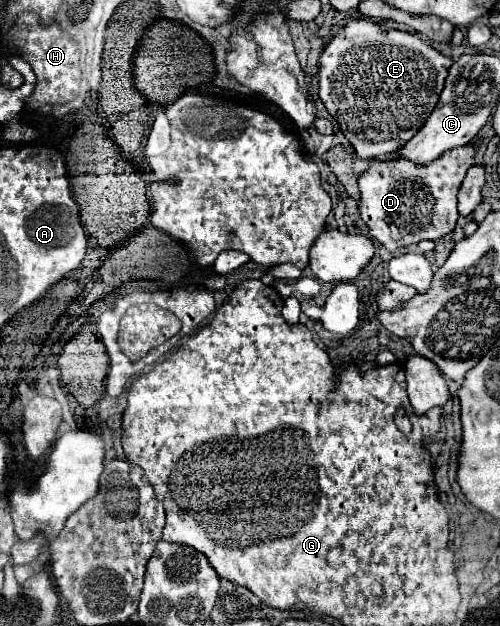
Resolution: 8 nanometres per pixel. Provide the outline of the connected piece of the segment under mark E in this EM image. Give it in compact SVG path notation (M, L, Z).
M367 19L349 21L319 57L319 97L363 159L399 151L435 109L451 59L407 31L385 31Z

